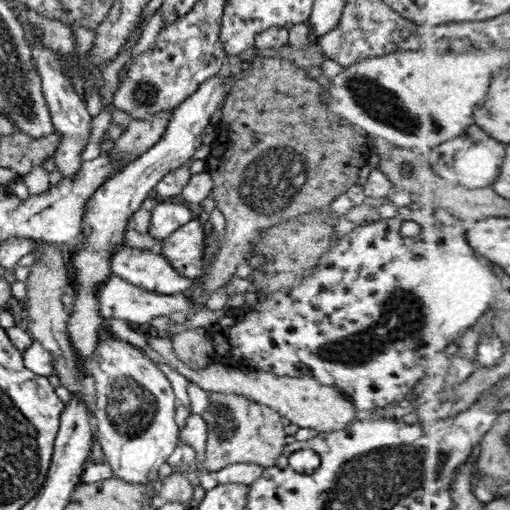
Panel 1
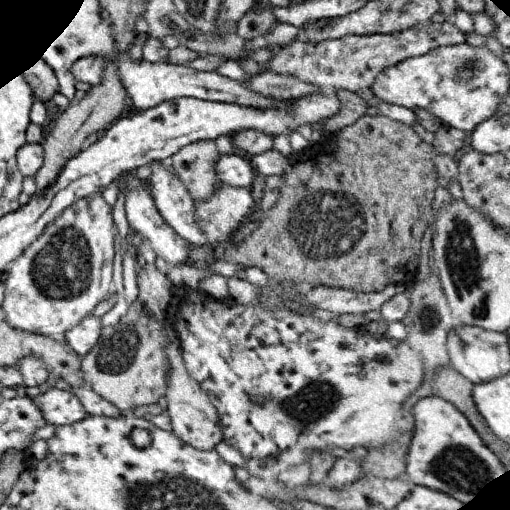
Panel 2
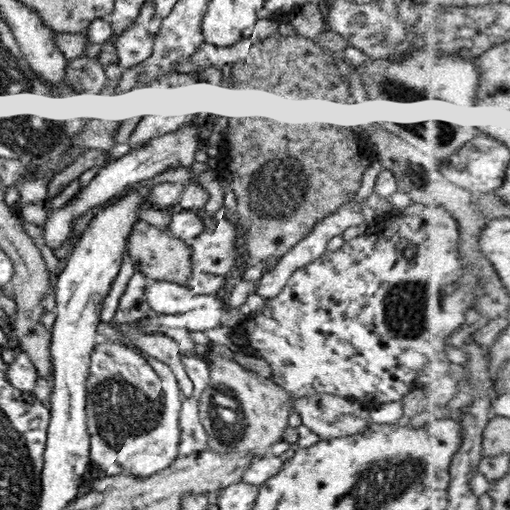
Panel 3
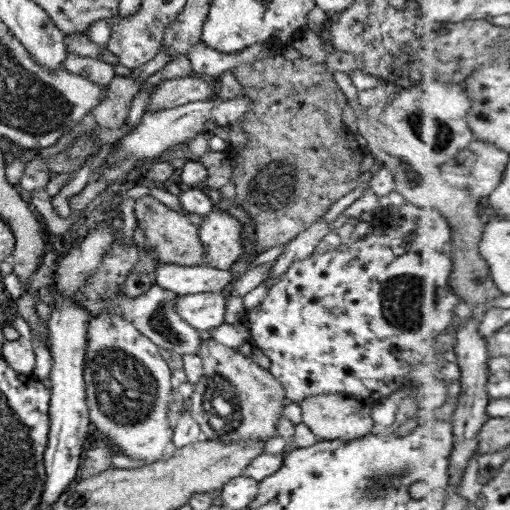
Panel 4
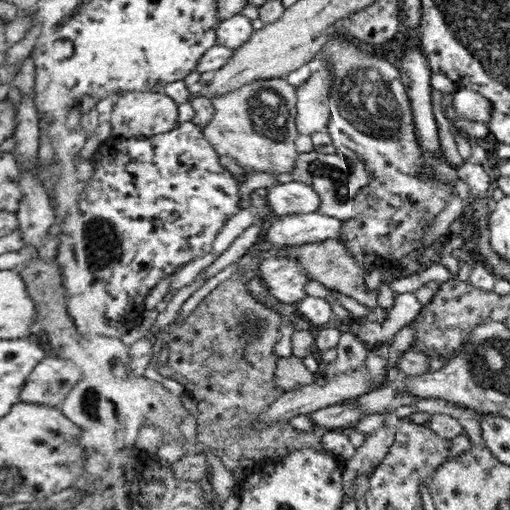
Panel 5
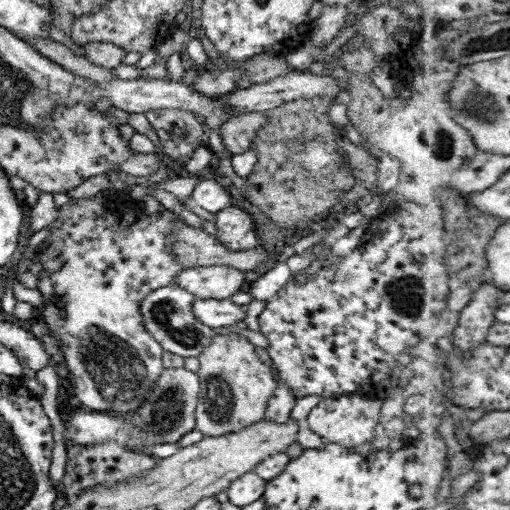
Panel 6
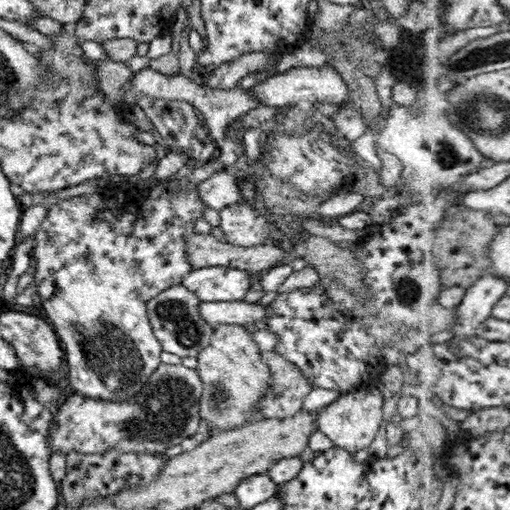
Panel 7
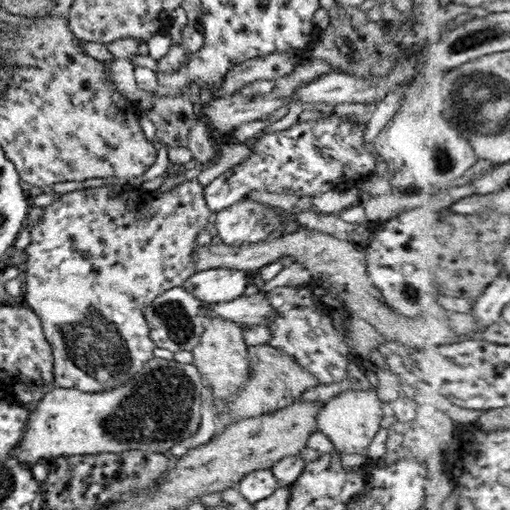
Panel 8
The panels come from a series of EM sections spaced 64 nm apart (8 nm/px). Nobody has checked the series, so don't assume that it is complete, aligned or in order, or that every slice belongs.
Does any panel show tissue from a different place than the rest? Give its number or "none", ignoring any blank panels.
none

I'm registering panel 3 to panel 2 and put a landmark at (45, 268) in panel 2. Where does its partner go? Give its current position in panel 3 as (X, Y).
(117, 435)

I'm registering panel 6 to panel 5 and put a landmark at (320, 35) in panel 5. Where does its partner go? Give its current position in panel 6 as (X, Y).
(159, 456)

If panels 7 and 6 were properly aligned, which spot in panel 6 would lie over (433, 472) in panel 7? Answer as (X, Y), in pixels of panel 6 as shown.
(436, 473)

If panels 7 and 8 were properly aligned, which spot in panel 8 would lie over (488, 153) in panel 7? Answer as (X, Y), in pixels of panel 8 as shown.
(484, 152)

